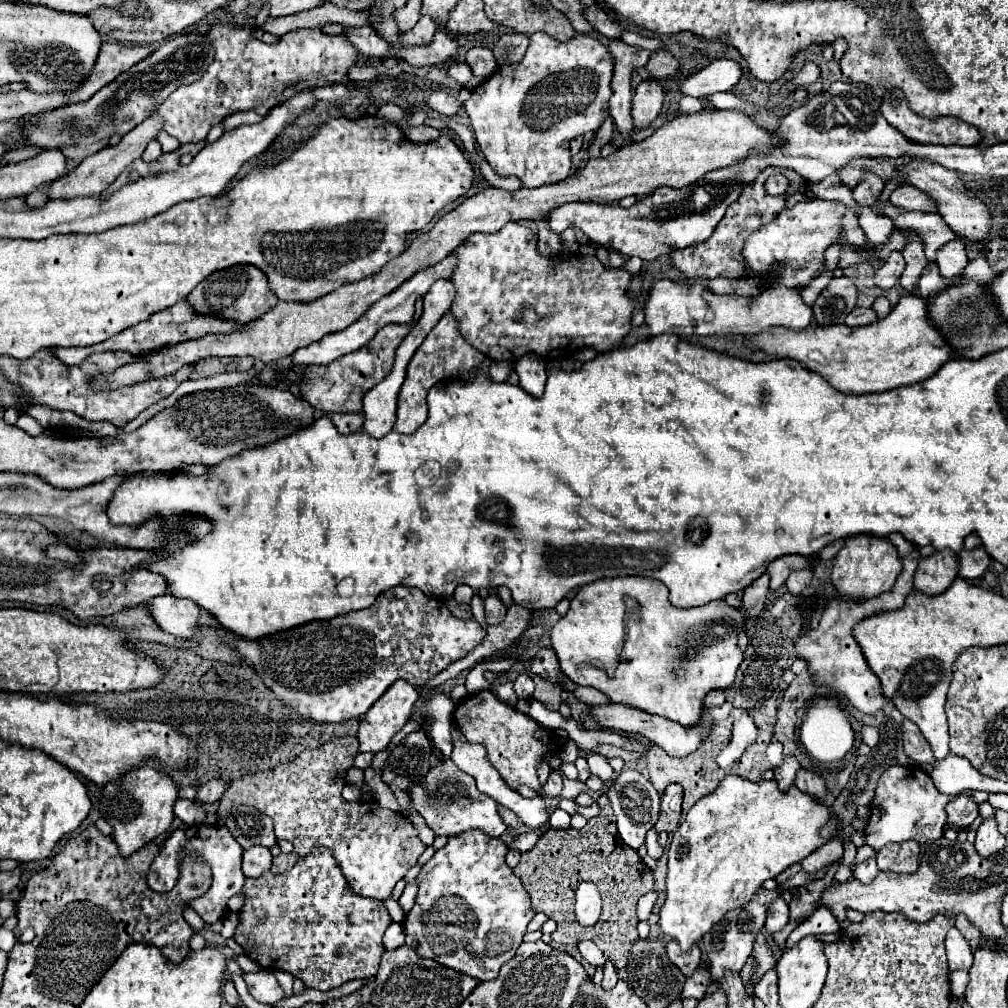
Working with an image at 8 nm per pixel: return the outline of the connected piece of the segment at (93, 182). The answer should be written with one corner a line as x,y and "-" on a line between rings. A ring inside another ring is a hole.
158,116
146,118
146,120
144,120
142,124
138,124
132,132
124,134
124,138
122,138
120,144
108,146
108,148
104,148
104,150
100,150
100,152
88,156
88,158
86,158
78,168
74,168
68,176
64,176
62,180
52,182
52,184
46,188
48,200
58,200
58,198
70,200
70,198
78,198
78,196
98,196
106,186
110,186
110,184
120,176
120,172
122,172
128,164
132,164
136,158
142,156
146,144
148,144
150,140
154,140
160,130
162,130
162,122
160,122

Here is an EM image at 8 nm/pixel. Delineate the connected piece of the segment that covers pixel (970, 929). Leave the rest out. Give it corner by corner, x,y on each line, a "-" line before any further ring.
956,916
956,928
960,930
960,934
970,942
972,950
980,948
982,946
982,940
980,940
980,934
976,932
976,928
964,918
964,916

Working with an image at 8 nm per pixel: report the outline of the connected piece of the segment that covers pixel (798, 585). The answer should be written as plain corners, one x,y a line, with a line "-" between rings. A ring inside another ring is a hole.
798,570
798,572
792,572
788,576
786,586
794,596
798,596
810,586
810,582
812,582
812,570

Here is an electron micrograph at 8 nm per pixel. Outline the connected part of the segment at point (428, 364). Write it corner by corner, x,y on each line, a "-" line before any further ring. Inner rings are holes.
446,312
440,322
430,330
430,334
426,336
426,340
420,344
418,352
412,356
408,368
406,368
406,380
400,388
400,396
398,396
398,410
396,410
396,424
394,424
394,432
400,434
412,434
416,432
428,416
428,406
426,406
426,394
432,386
436,386
440,380
446,378
456,378
460,372
470,372
472,368
480,368
484,362
484,354
478,352
476,348
472,348
460,334
456,320
452,316
452,312

